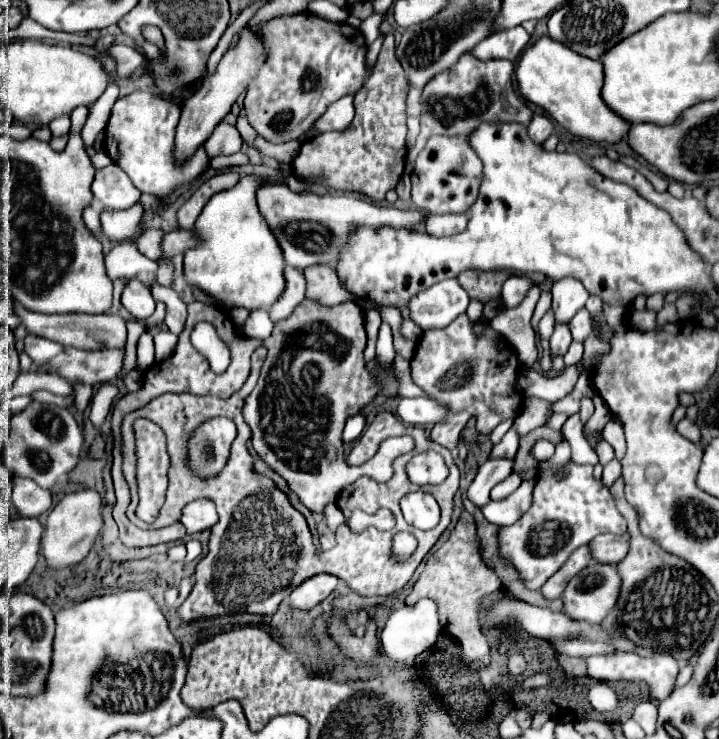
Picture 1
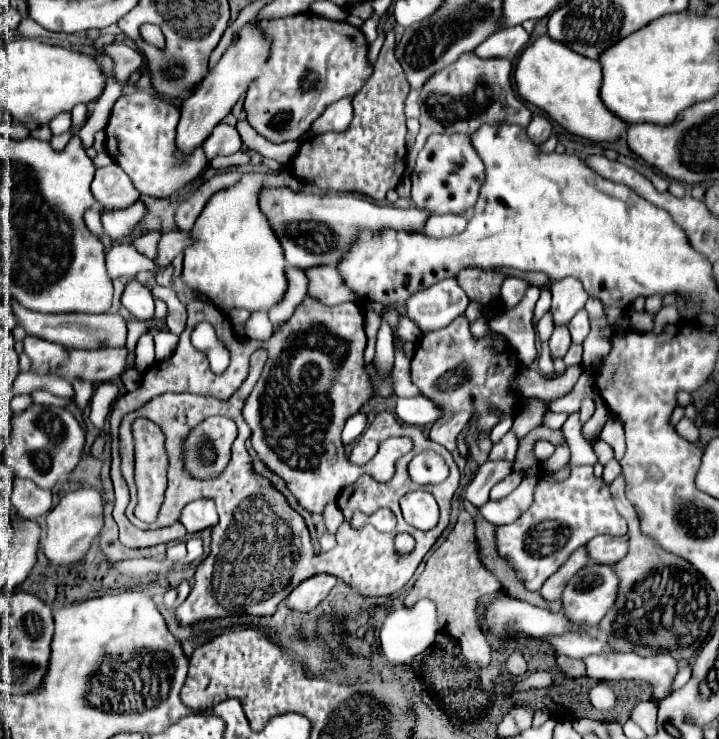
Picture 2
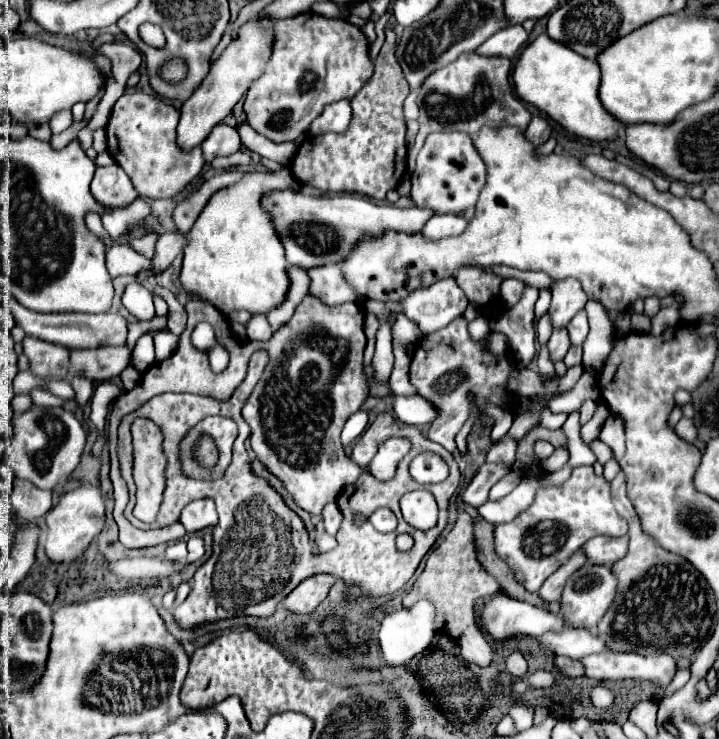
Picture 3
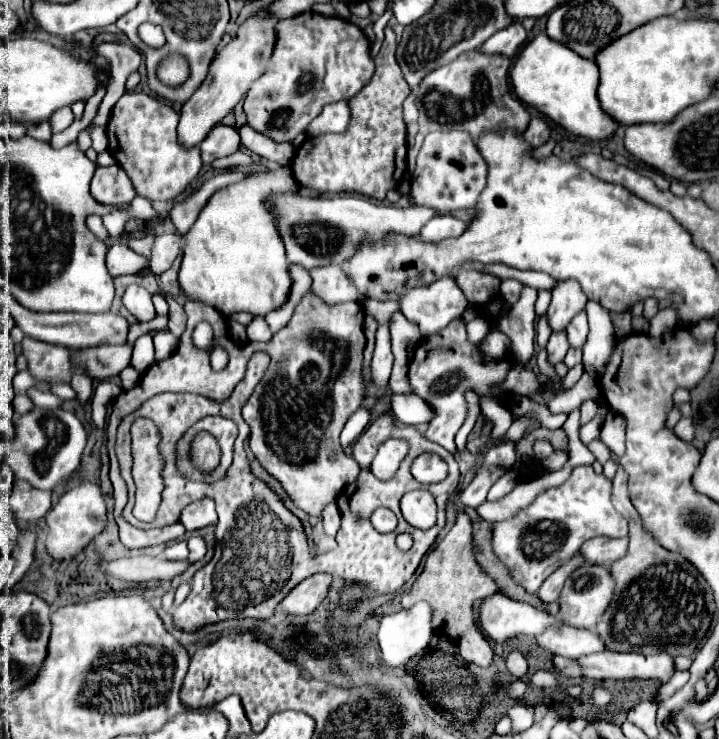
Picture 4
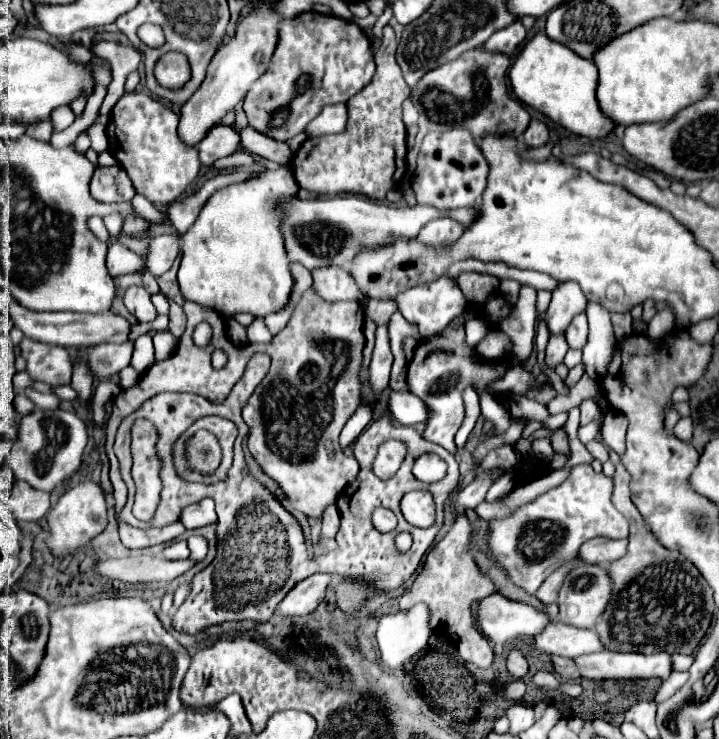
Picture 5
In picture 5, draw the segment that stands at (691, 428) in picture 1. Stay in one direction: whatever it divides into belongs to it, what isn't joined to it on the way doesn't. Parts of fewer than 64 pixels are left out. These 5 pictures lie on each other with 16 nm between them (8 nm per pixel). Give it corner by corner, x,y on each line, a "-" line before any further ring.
680,418
678,424
674,426
672,434
680,440
690,440
692,438
692,420
690,418

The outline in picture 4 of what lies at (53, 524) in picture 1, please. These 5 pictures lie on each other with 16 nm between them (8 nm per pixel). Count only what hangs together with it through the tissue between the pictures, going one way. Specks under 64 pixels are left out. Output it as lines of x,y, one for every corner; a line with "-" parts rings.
88,480
80,482
80,486
66,492
58,500
58,504
46,514
46,522
48,522
46,548
48,548
50,556
56,560
76,556
106,526
106,504
104,504
104,494
102,494
100,486
96,486

